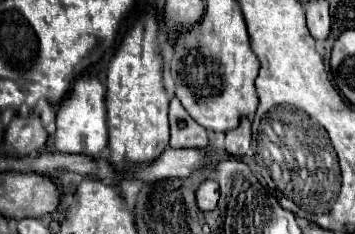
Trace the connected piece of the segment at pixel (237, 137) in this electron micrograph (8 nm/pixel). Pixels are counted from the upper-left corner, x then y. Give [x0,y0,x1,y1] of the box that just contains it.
[226,120,250,158]

